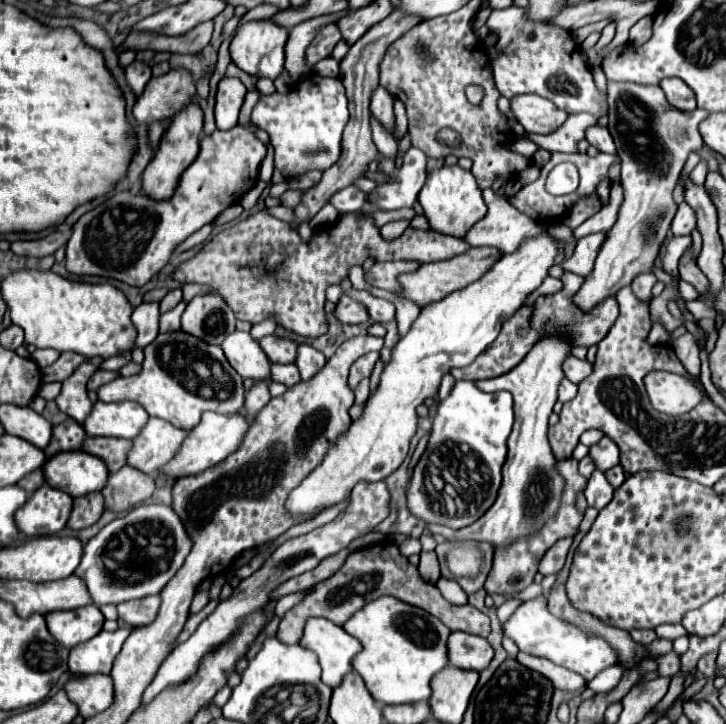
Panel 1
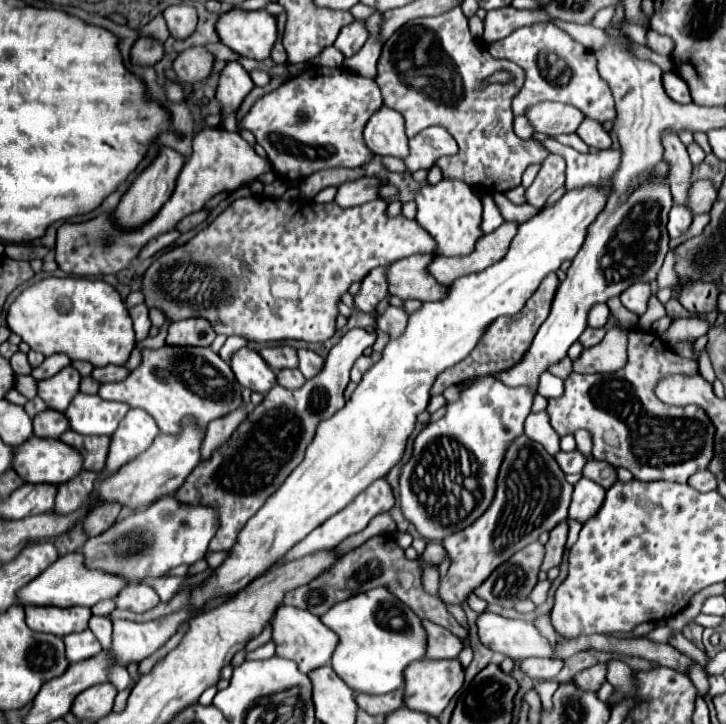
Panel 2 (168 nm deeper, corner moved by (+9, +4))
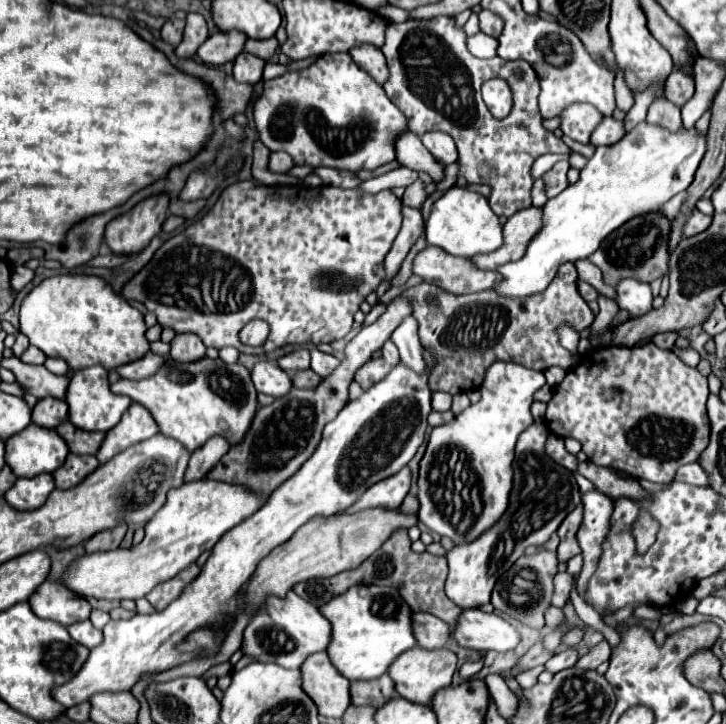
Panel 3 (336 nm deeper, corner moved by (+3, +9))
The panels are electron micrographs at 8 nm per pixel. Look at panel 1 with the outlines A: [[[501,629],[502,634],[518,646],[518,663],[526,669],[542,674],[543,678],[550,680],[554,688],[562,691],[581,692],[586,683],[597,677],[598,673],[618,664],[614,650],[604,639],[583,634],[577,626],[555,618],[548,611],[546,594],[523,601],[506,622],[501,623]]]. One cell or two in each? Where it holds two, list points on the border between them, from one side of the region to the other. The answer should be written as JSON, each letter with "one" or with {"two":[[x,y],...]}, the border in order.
{"A":{"two":[[520,651],[550,659],[556,664],[576,672],[585,683]]}}

